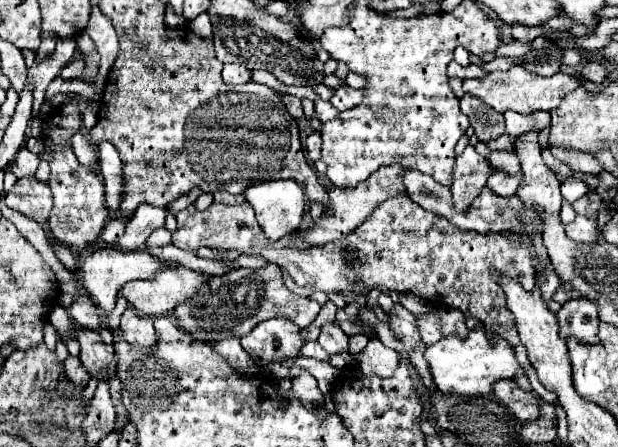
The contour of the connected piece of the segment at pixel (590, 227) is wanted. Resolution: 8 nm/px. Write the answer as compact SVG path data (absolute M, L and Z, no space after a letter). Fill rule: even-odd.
M577 216L575 222L565 226L565 232L575 242L595 242L595 238L597 238L597 220Z

